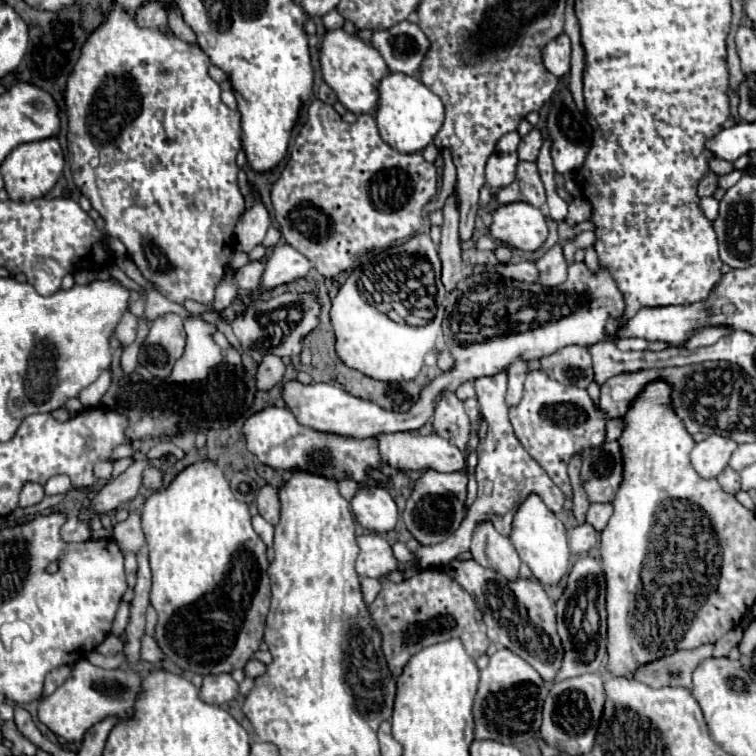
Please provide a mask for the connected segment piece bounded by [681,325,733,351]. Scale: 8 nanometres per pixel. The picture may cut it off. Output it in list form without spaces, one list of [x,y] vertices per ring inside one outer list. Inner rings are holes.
[[[713,325],[713,327],[707,327],[707,329],[695,333],[693,337],[689,337],[681,347],[687,347],[689,351],[693,351],[698,347],[707,347],[707,345],[713,345],[719,337],[725,337],[731,331],[733,329],[727,327],[727,325]]]

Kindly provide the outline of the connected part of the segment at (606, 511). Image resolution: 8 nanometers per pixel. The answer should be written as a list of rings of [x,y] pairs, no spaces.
[[[593,503],[593,505],[589,507],[589,511],[587,511],[585,521],[587,521],[589,525],[593,525],[597,531],[601,531],[601,529],[607,525],[611,513],[613,513],[611,503]]]

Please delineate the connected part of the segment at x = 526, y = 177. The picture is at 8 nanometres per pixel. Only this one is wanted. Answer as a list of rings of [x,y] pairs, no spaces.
[[[521,161],[517,165],[515,181],[511,185],[499,189],[497,201],[499,201],[499,205],[525,201],[525,203],[529,203],[533,207],[541,207],[545,203],[545,189],[543,189],[543,183],[539,179],[537,165]]]

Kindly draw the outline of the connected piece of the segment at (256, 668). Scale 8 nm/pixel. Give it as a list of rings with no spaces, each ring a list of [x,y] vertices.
[[[251,659],[247,665],[245,665],[245,673],[249,675],[249,677],[261,677],[263,673],[267,671],[267,665],[265,663],[261,663],[259,659]]]

